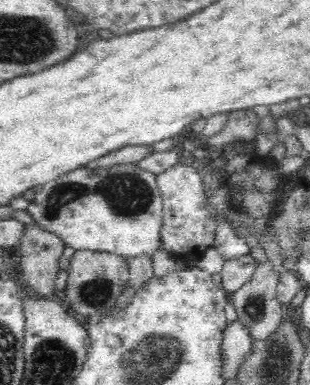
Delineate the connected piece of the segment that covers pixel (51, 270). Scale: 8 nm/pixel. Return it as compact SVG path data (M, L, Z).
M36 222L26 223L19 243L21 247L21 281L36 296L53 297L59 258L63 256L66 243L53 232L41 229Z

